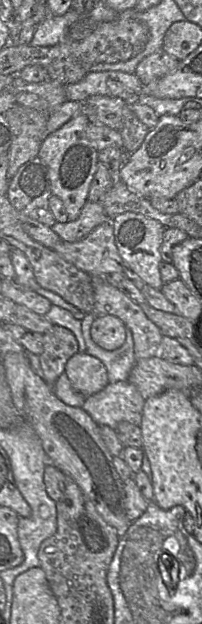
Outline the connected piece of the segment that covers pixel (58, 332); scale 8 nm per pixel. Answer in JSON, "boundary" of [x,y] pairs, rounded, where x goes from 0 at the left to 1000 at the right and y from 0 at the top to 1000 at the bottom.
{"boundary":[[[267,521],[213,535],[218,561],[193,569],[208,606],[252,620],[317,598],[342,574],[386,566],[386,546],[342,527]]]}

